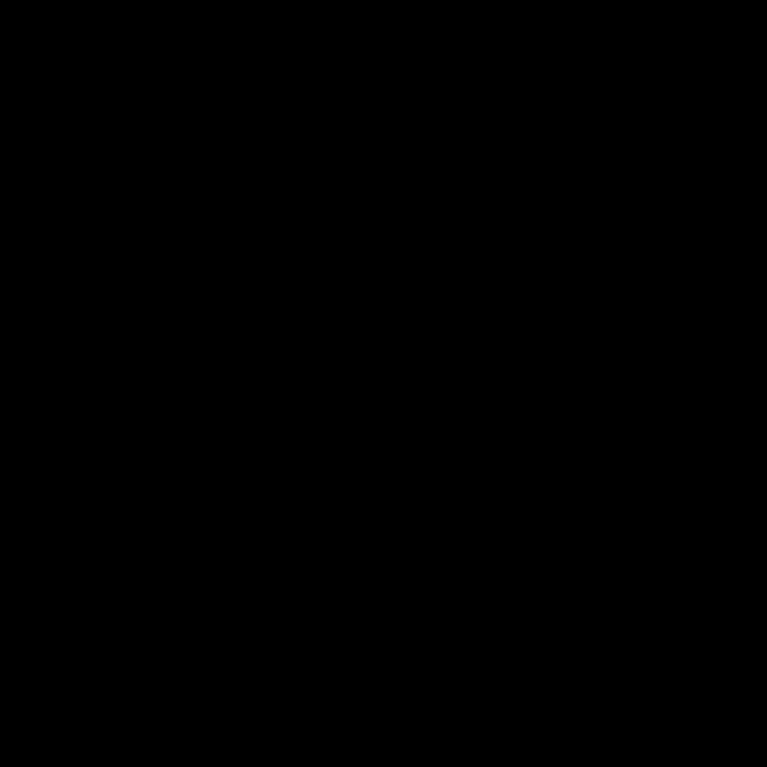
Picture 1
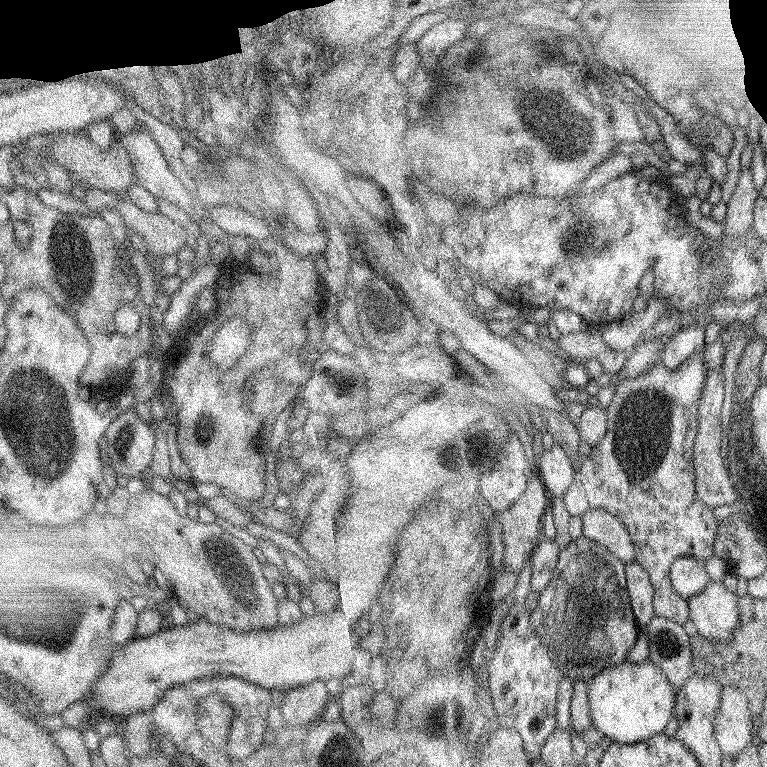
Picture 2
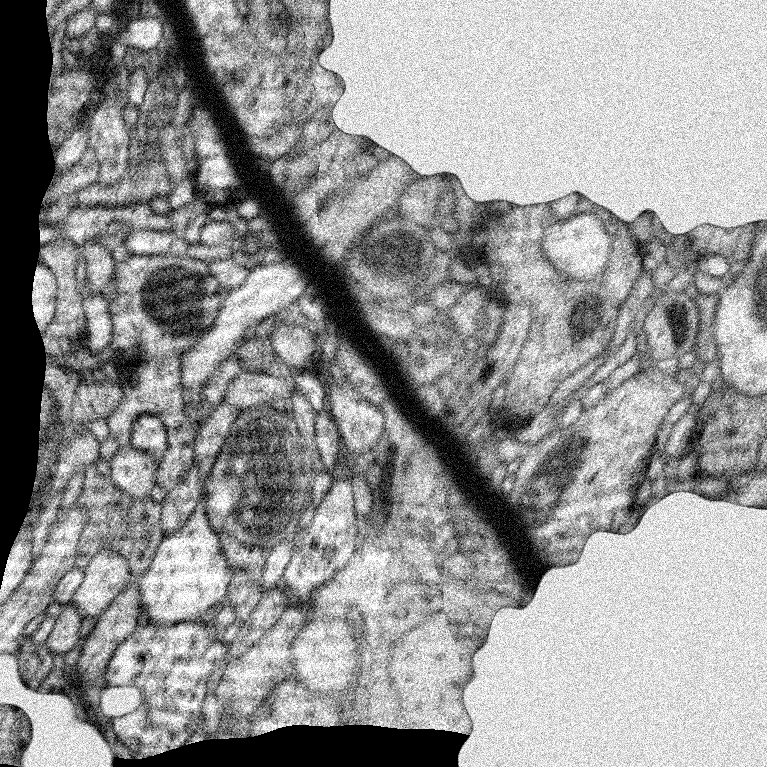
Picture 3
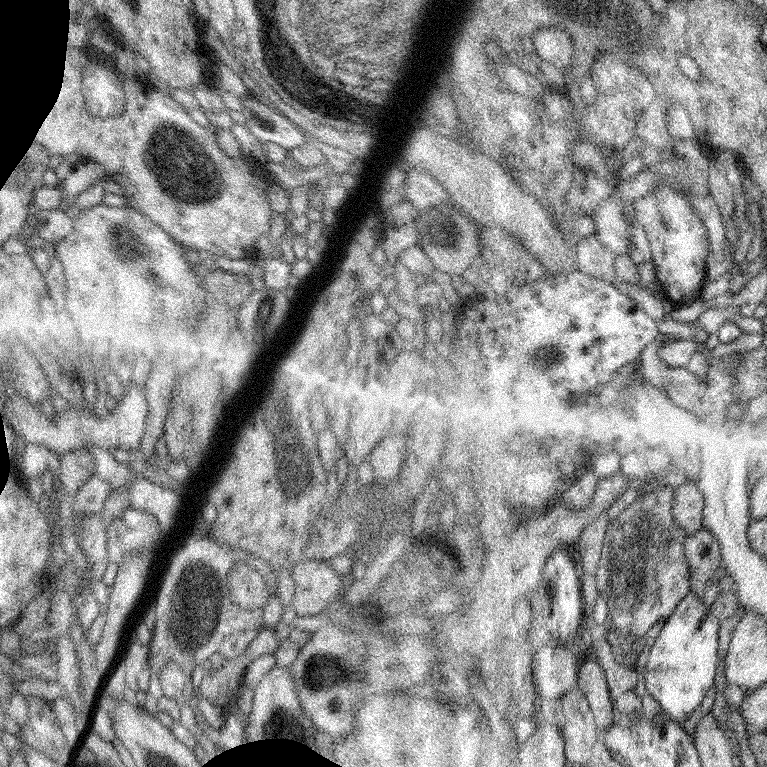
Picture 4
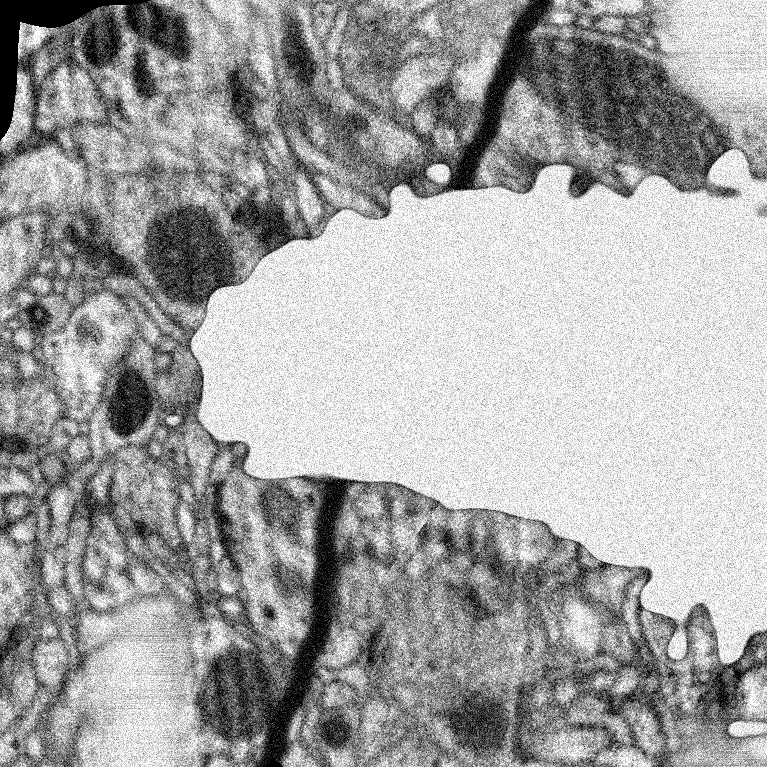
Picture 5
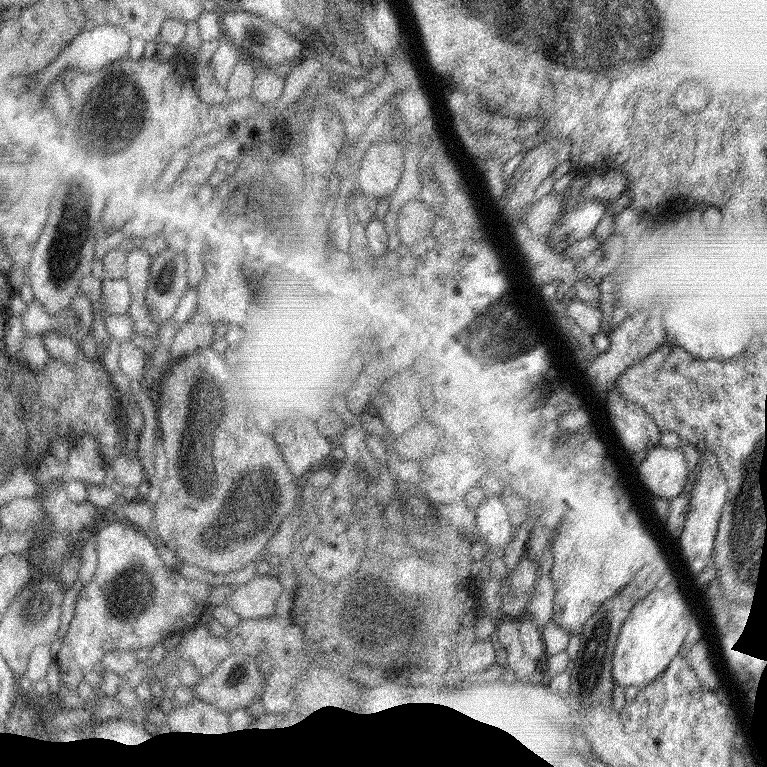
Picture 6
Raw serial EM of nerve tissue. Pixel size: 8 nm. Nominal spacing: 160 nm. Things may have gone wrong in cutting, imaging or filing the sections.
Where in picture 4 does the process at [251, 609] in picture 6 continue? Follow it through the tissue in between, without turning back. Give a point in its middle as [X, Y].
[315, 586]

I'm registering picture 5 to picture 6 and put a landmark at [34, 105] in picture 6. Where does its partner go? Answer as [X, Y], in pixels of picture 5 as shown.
[99, 243]

